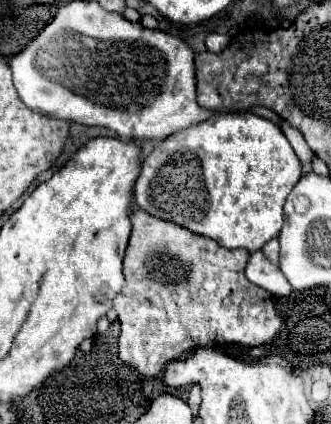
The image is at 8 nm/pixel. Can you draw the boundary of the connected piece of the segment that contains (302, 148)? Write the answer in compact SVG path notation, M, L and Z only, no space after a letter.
M282 121L280 125L282 125L282 131L284 131L286 139L290 141L290 145L292 145L292 148L300 161L302 163L310 163L314 154L304 137L302 137L302 133L300 133L296 127L290 127L290 123L286 123L286 121Z

